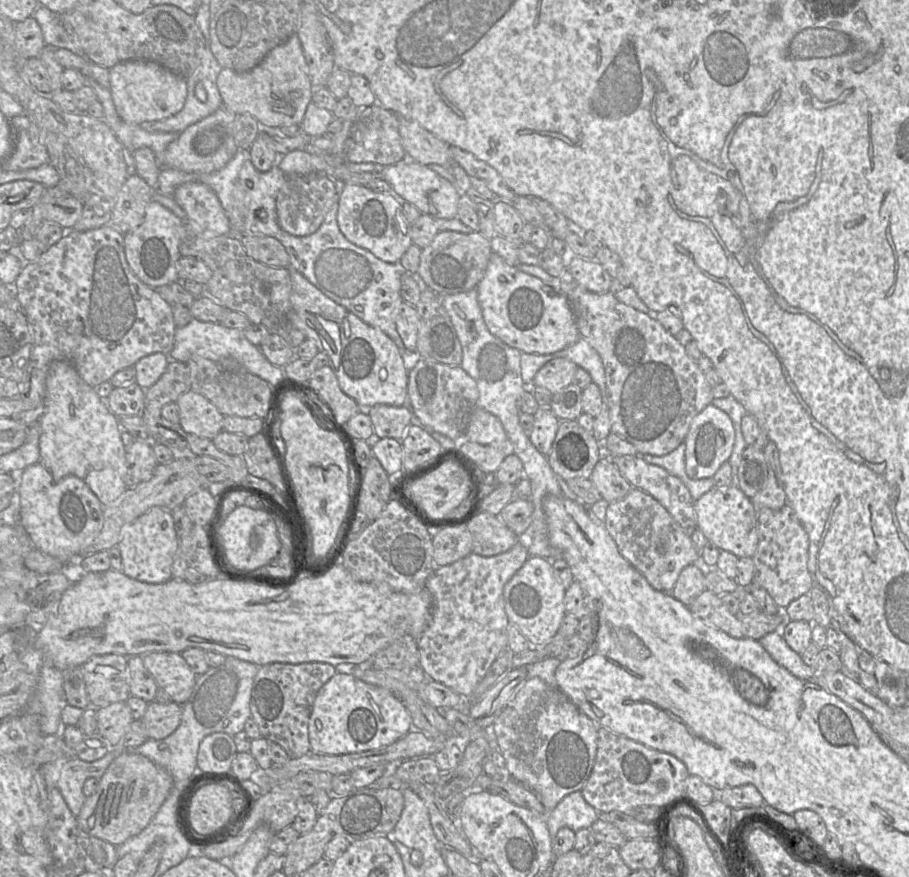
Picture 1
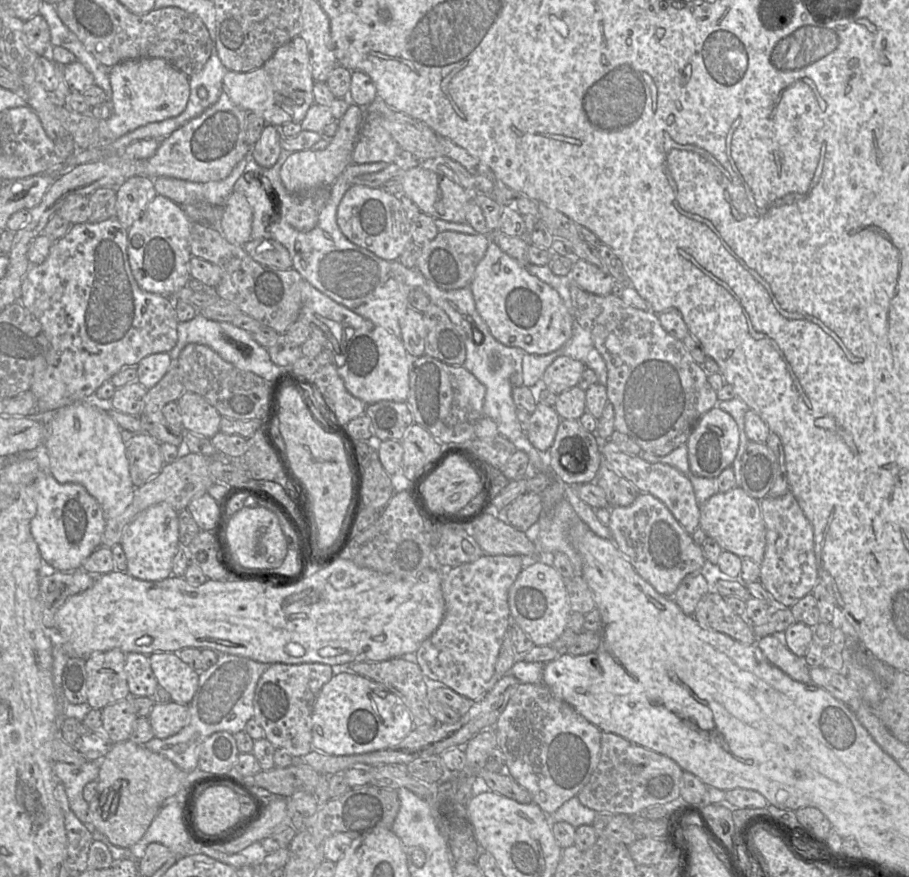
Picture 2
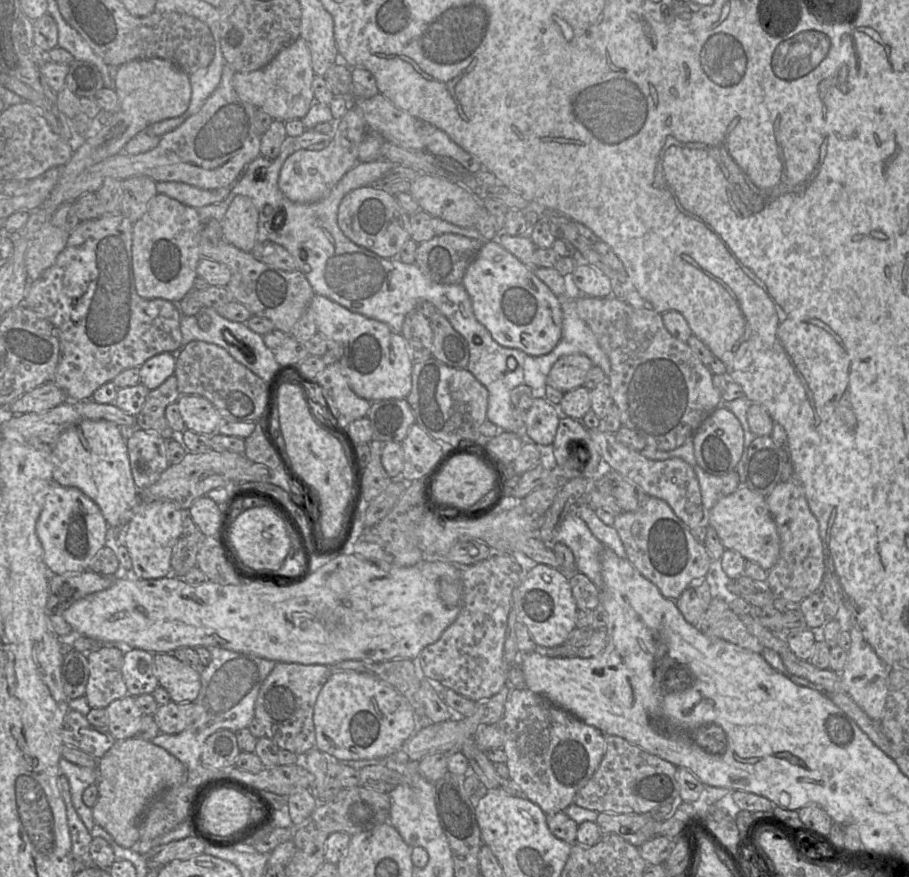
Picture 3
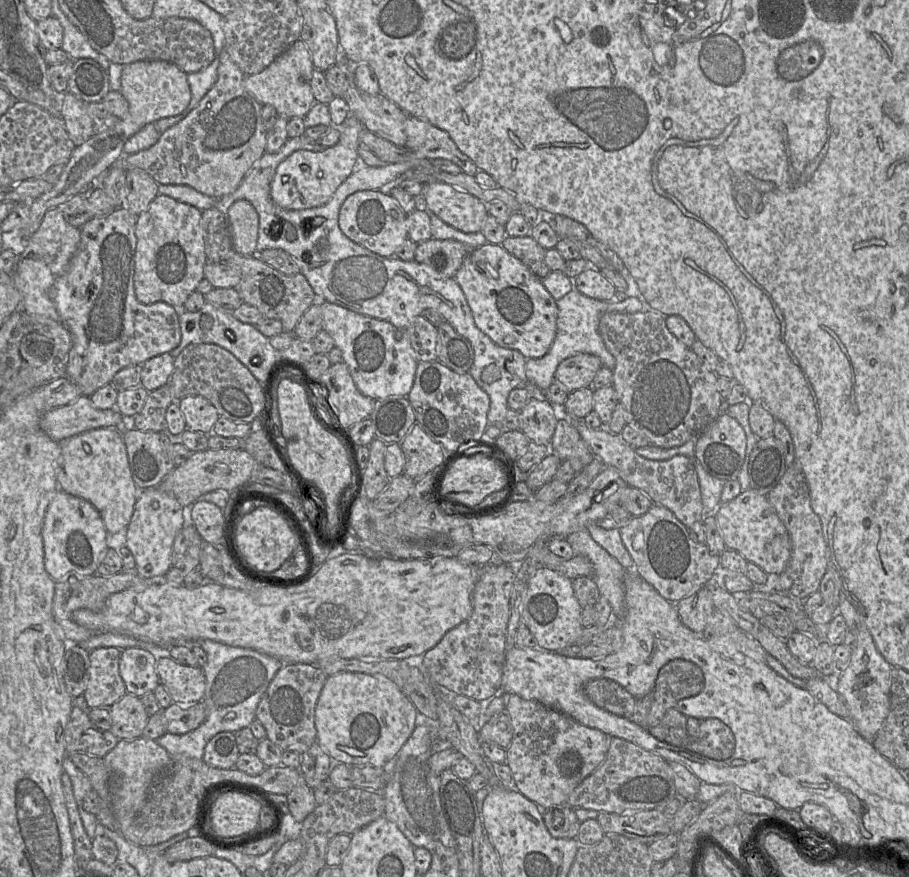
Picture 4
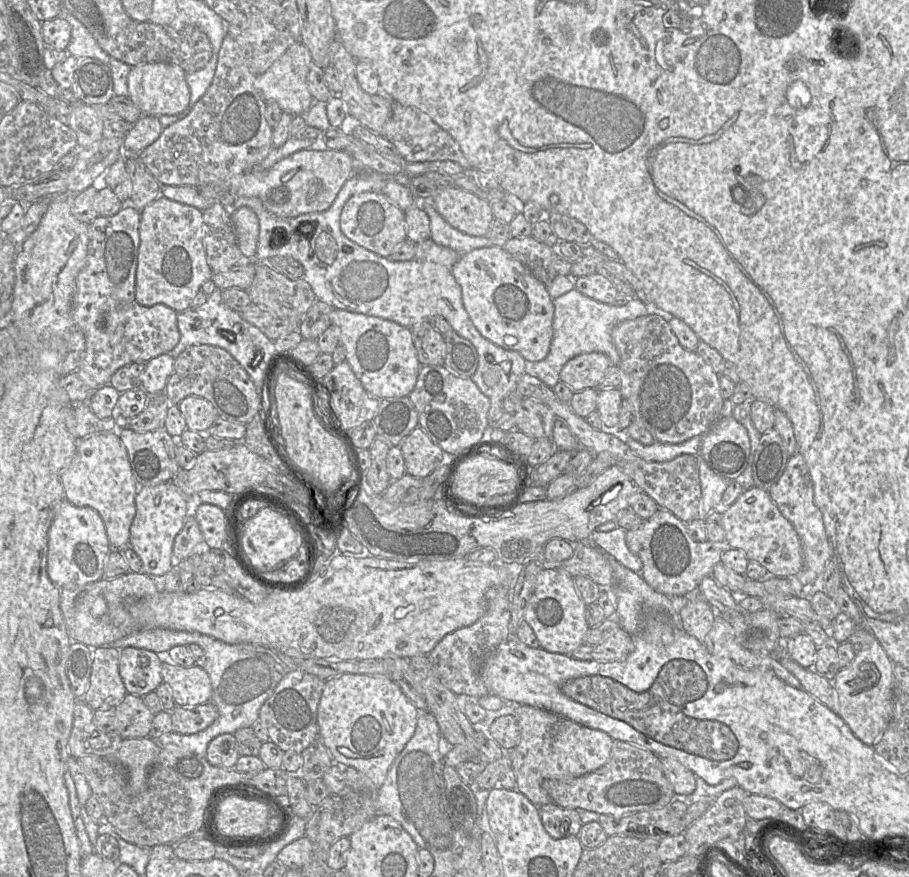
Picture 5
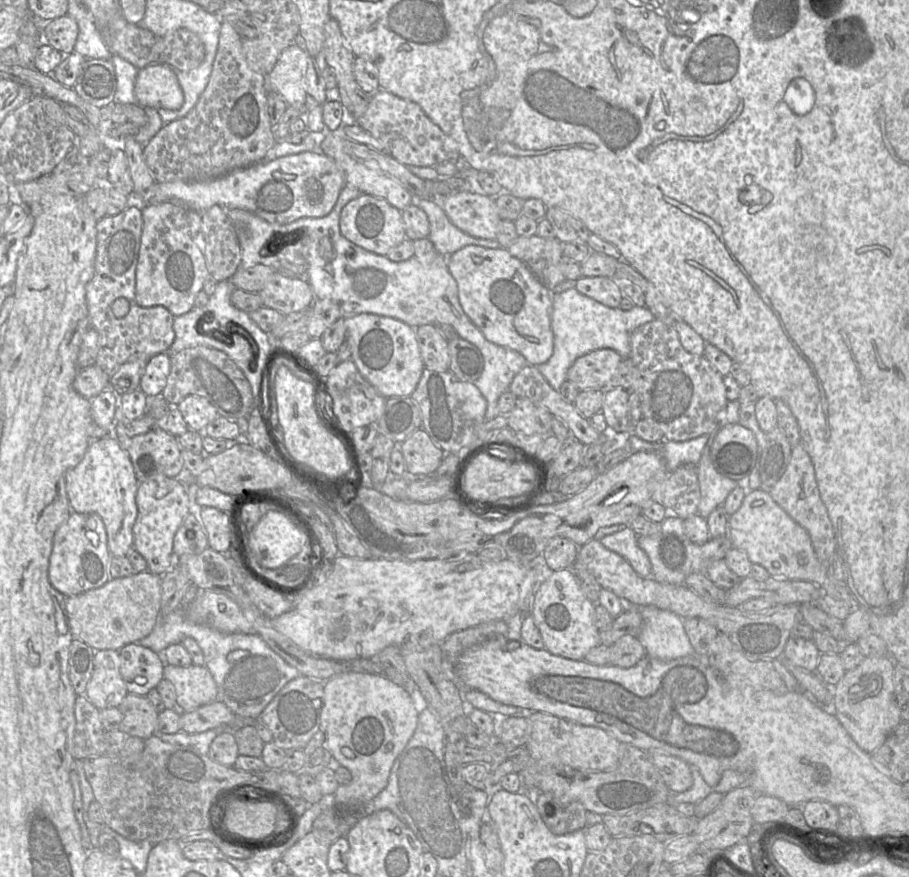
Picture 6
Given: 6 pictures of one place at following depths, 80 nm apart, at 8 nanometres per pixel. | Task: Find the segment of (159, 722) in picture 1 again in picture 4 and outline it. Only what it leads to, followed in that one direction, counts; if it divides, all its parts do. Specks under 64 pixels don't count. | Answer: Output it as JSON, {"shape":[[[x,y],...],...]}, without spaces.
{"shape":[[[202,702],[196,704],[176,704],[162,710],[166,720],[166,730],[171,734],[185,734],[198,728],[205,720]]]}

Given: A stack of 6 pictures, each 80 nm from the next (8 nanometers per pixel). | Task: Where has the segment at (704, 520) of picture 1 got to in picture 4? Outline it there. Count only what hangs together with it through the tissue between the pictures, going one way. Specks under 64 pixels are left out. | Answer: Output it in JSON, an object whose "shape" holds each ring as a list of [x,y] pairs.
{"shape":[[[753,489],[742,491],[733,500],[721,503],[714,516],[727,549],[739,552],[767,574],[785,570],[791,556],[790,536],[766,495]]]}

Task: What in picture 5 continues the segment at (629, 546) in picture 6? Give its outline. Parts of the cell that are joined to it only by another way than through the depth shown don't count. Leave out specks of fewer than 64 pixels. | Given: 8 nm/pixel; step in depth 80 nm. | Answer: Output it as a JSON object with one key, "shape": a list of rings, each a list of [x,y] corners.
{"shape":[[[621,527],[610,532],[595,530],[590,536],[590,541],[602,551],[613,556],[623,566],[641,576],[642,561],[628,549],[626,534],[627,530]]]}

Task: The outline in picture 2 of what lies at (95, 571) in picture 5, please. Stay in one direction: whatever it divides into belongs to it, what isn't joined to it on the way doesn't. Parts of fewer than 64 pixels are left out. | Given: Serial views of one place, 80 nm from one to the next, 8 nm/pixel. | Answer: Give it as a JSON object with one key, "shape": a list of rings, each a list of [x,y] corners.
{"shape":[[[41,469],[27,487],[35,515],[30,522],[31,534],[45,564],[64,572],[81,568],[83,561],[101,546],[105,517],[98,502],[77,483],[58,483],[51,473]]]}

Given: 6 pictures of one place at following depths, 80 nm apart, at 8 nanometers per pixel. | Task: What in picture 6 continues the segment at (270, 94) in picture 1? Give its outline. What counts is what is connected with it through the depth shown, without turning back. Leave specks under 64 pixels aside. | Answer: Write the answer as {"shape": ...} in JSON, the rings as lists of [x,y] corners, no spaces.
{"shape":[[[291,44],[284,49],[272,71],[266,76],[266,91],[280,94],[289,106],[308,102],[306,70],[311,57],[302,44]]]}

